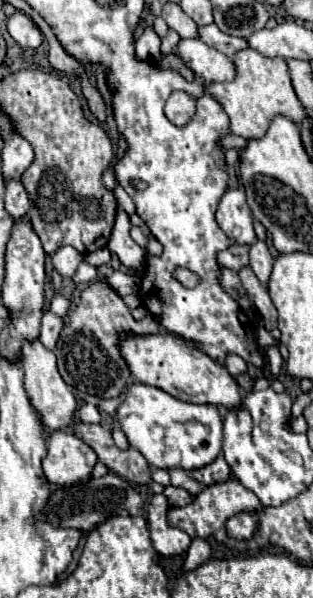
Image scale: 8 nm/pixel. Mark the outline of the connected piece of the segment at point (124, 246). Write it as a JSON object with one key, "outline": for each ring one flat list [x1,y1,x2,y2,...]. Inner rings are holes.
{"outline":[[118,211,116,225,114,225,110,241,108,241,108,249,120,257,124,267,138,273,144,267,144,251,142,251,142,247,138,247,132,241,130,229,132,229,130,215,126,211]]}

